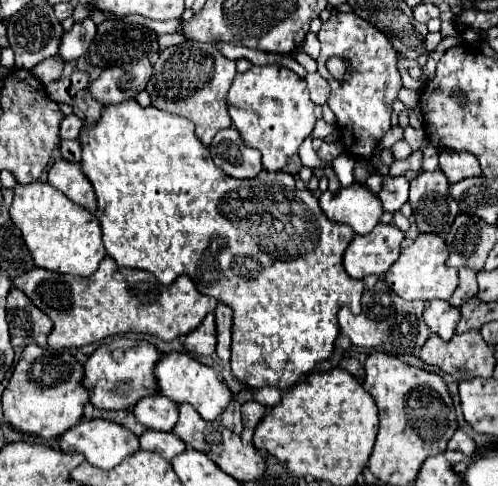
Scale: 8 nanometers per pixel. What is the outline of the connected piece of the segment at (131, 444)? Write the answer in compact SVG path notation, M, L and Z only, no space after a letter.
M93 419L93 421L81 421L75 427L71 427L67 433L61 435L61 449L63 451L77 451L81 455L85 455L85 459L99 467L99 469L113 469L117 467L123 459L135 455L137 451L141 451L139 447L139 439L133 431L125 429L123 425L111 423L111 421L103 421L103 419Z

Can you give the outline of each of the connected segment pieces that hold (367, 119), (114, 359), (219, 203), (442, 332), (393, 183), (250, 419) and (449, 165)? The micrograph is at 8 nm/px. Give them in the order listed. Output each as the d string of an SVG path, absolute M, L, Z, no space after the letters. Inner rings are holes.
M333 13L321 25L317 37L321 41L321 55L317 59L317 65L321 77L325 77L331 85L331 97L327 105L337 117L343 147L351 157L371 159L373 149L391 127L391 105L395 103L397 93L403 87L399 73L399 55L379 29L375 29L371 23L357 17L355 13ZM331 55L341 55L351 61L341 81L331 77L325 69L325 61Z
M119 339L111 345L103 345L93 351L93 355L85 363L83 387L91 391L91 403L97 409L131 411L143 397L159 395L157 379L155 379L155 365L159 359L161 359L161 353L153 343Z
M127 99L117 105L105 105L99 123L95 123L93 129L81 133L83 143L83 157L81 157L81 169L91 181L95 195L97 195L97 219L103 227L103 243L107 249L107 255L117 261L121 267L129 269L143 269L153 273L163 285L171 285L179 275L189 275L193 283L197 285L199 293L207 297L215 297L217 301L229 305L233 309L233 343L231 343L231 371L233 375L249 385L251 389L257 387L273 387L273 389L287 389L297 383L297 379L305 373L311 373L319 363L323 363L333 347L335 339L339 335L337 325L337 311L341 307L349 307L351 313L361 311L361 295L363 295L363 281L353 279L343 269L343 253L347 245L353 239L353 231L345 223L331 221L319 207L319 201L313 197L309 189L297 189L293 175L285 171L261 171L253 179L233 179L225 175L219 167L215 167L209 149L195 137L195 127L187 119L181 119L179 115L171 115L167 111L159 111L153 105L141 107L135 99Z
M435 299L435 301L427 303L427 307L423 311L423 319L431 327L433 333L437 333L441 339L449 341L461 319L461 311L447 301Z
M385 175L379 197L381 197L381 203L383 203L385 211L389 211L389 213L399 211L401 205L405 205L407 197L409 197L409 181L407 181L407 177Z
M247 401L241 405L241 411L243 411L243 419L245 419L245 427L255 427L263 415L265 415L265 407L259 405L257 401Z
M443 149L439 153L439 167L447 175L449 183L457 183L467 177L481 175L481 167L477 167L477 159L465 151L449 151Z

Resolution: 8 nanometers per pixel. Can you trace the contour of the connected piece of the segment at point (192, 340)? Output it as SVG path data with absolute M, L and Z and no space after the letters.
M209 313L205 321L185 337L185 349L191 355L211 355L215 351L215 315Z

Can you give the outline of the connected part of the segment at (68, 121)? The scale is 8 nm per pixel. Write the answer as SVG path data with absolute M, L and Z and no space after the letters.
M69 115L61 121L61 139L75 139L81 131L83 121L77 115Z

